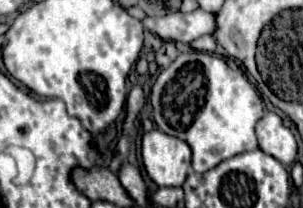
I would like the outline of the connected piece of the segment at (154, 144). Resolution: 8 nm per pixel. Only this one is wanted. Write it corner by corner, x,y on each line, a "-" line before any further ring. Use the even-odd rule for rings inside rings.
152,129
142,135
142,163
158,187
180,187
190,171
192,151
178,137

